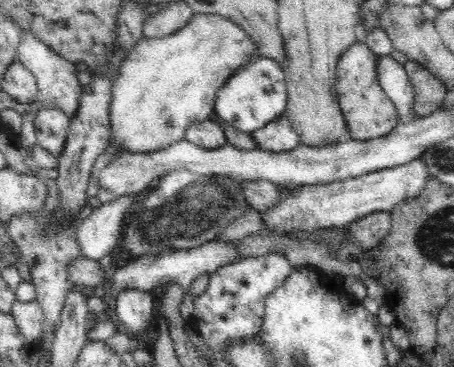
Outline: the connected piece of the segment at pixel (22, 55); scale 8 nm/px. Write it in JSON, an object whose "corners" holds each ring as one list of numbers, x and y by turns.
{"corners":[[30,33,20,39,18,49,16,51,17,59,35,76,37,80,37,101,29,103,29,109,22,114,22,130,20,131,21,143,19,147,23,150,28,150,34,142,34,134,32,128,32,121,36,116,38,109,47,107,55,107,65,113,71,120,75,117,77,109,80,105,80,96,82,95,84,87,78,82,76,64,67,61,64,57,57,55,45,42]]}

